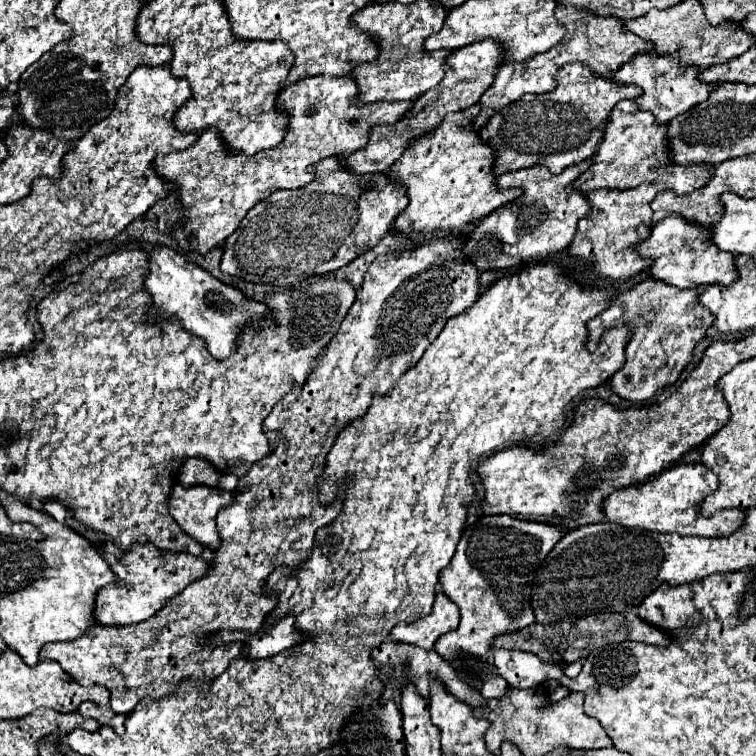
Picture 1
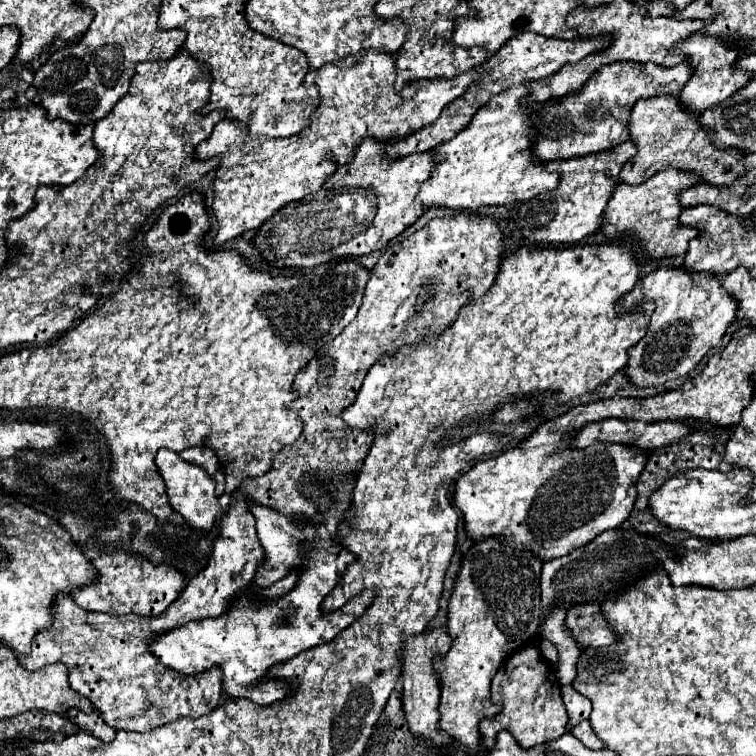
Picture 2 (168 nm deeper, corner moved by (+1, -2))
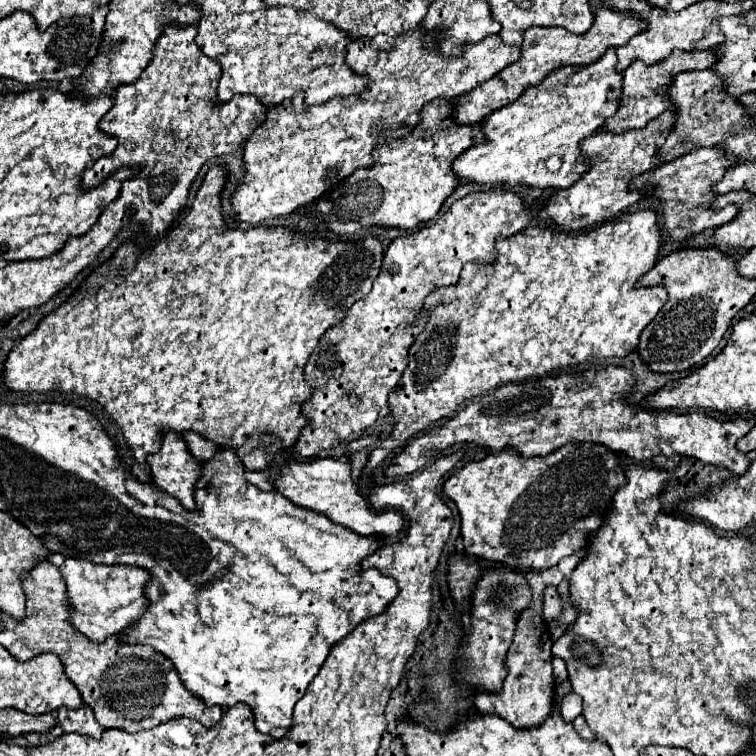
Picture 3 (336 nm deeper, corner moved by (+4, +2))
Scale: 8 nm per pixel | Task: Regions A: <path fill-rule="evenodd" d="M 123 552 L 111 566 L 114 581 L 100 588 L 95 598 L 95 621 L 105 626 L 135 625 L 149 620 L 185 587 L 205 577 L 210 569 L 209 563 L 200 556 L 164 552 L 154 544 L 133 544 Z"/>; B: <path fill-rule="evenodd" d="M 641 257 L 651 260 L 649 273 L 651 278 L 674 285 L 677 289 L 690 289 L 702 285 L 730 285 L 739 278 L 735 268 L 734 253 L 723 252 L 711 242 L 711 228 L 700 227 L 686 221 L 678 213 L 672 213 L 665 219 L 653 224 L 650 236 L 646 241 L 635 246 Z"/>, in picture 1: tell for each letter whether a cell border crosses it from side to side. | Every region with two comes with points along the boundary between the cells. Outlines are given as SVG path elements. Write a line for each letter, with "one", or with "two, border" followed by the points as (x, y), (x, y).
A: one
B: one

